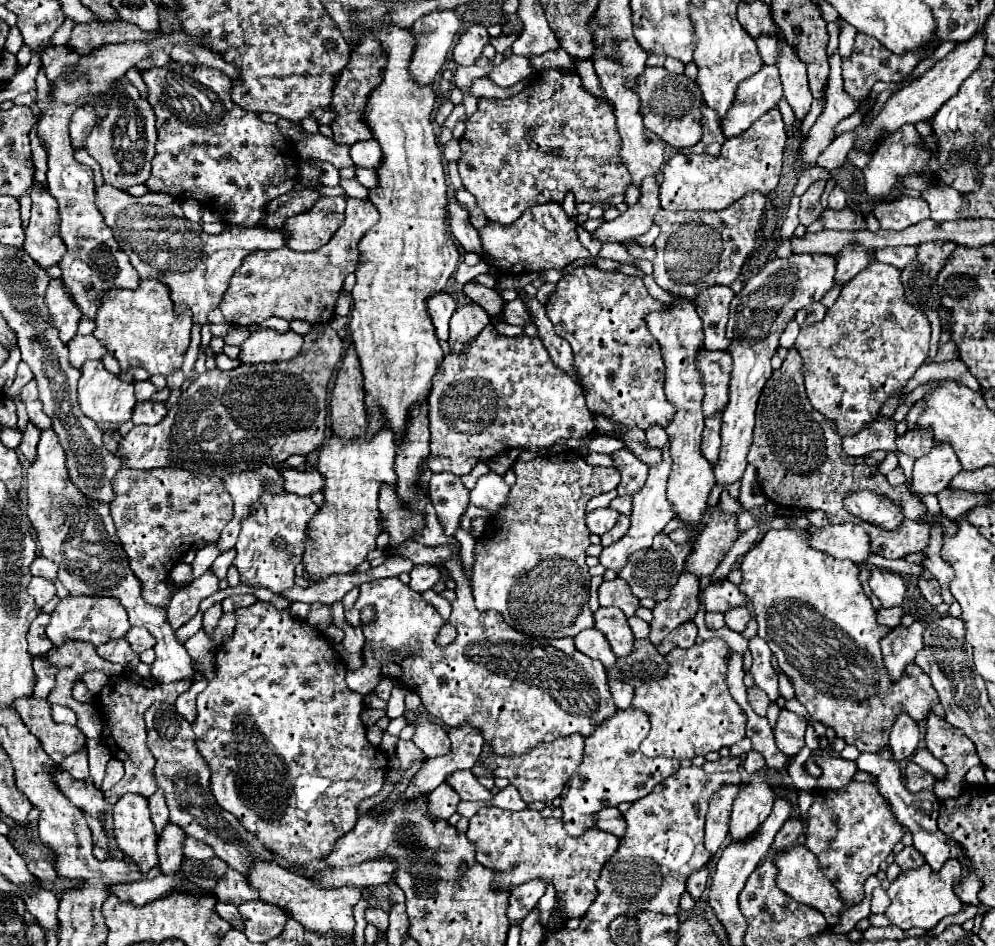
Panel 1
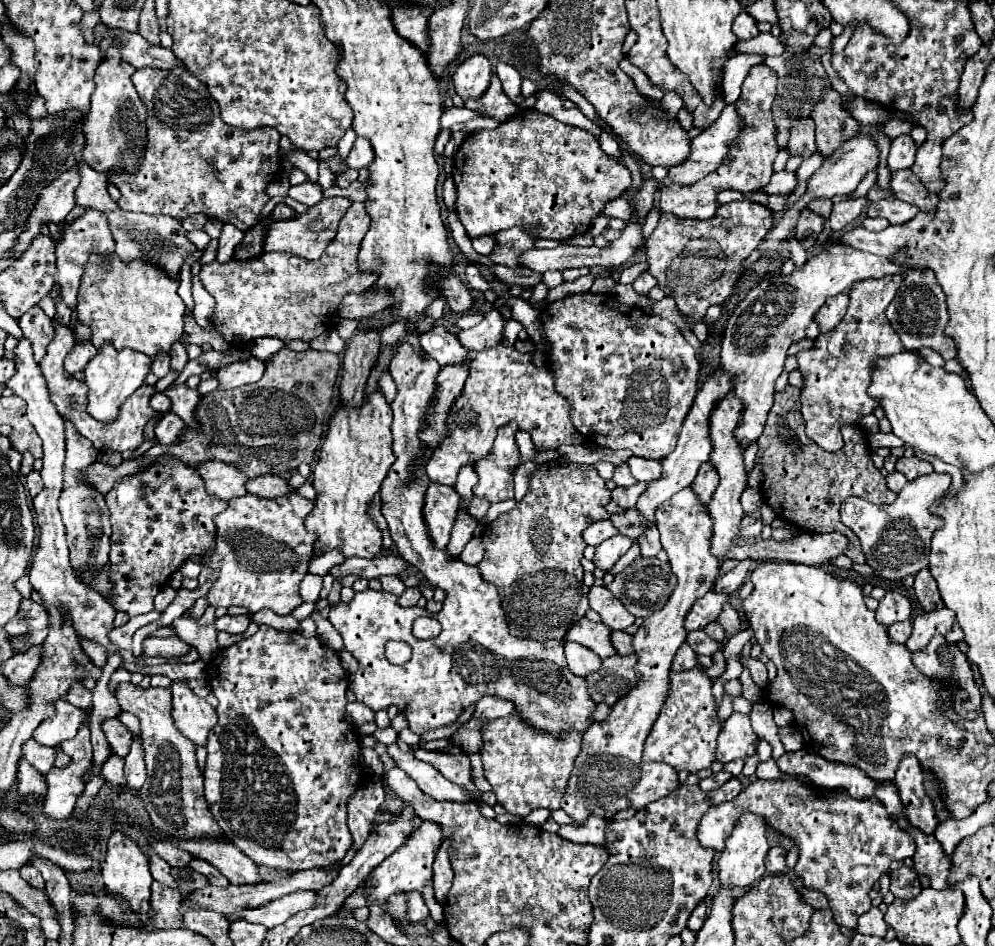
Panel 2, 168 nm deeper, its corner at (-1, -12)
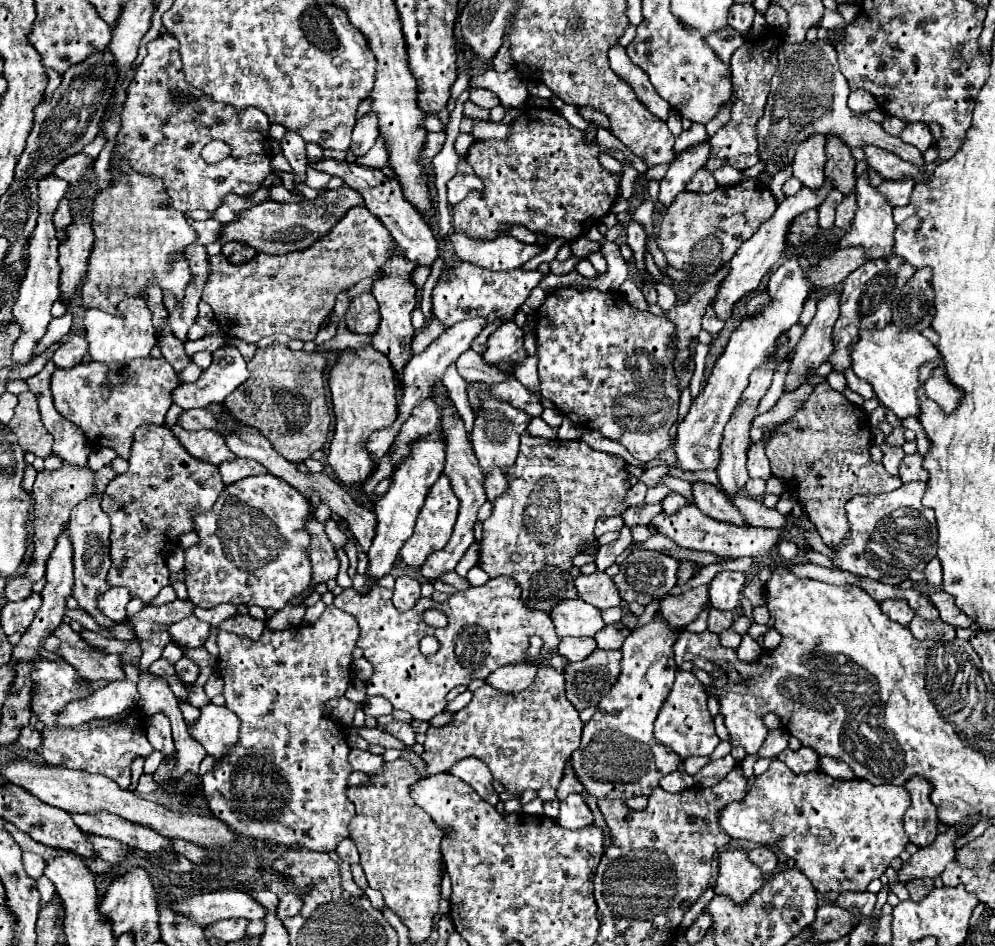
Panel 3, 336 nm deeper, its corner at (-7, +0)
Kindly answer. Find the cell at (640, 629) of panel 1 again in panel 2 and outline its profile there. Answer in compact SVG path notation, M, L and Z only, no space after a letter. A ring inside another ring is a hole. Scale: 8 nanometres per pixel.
M614 630L614 632L610 634L610 638L612 638L612 644L614 644L616 654L620 654L620 656L632 654L632 636L630 636L630 634L620 632L620 630Z

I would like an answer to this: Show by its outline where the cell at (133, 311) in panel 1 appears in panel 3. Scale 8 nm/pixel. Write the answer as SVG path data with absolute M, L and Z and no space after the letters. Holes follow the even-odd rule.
M122 162L120 170L128 176L112 180L110 188L94 196L92 230L96 240L82 284L84 308L98 308L114 316L124 316L118 310L120 300L128 296L144 298L150 282L172 292L176 302L180 302L192 278L186 246L198 238L182 212L160 208L160 204L166 202L160 180L150 180L132 172L128 162Z

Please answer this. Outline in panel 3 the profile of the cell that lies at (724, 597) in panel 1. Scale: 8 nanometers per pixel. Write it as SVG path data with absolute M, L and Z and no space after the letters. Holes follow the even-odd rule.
M708 586L690 588L680 596L664 596L658 612L676 624L676 628L684 628L698 618L698 614L708 604Z

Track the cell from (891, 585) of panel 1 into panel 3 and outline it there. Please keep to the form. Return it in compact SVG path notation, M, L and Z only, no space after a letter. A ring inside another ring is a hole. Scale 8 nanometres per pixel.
M900 598L884 600L884 602L880 604L880 608L882 608L882 612L884 612L888 618L892 618L894 622L898 622L898 624L902 624L902 626L908 626L910 620L914 618L914 610L908 606L906 600L900 600Z

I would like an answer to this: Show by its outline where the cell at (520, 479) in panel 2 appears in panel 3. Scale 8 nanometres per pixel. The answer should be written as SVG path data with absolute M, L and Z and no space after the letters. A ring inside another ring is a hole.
M490 468L486 474L486 494L492 496L492 500L500 494L504 494L508 490L508 478L504 476L504 472L500 468Z

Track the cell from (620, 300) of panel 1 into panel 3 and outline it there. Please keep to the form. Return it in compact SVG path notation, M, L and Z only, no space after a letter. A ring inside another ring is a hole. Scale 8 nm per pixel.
M558 288L548 294L536 314L542 396L552 400L574 424L598 430L602 436L628 448L636 460L648 462L672 446L670 428L678 420L680 384L672 366L676 358L674 338L676 326L670 318L630 306L620 292Z

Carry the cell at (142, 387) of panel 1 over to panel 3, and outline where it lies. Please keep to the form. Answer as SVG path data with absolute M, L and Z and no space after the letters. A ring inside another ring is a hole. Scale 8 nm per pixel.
M220 348L212 354L212 364L202 372L200 380L194 384L180 384L172 390L172 402L184 410L204 408L212 402L222 402L230 392L234 392L250 372L242 354L236 348Z

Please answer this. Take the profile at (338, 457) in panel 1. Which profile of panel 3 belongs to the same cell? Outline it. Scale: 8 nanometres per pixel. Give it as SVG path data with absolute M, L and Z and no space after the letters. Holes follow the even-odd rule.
M364 346L360 350L344 350L340 354L338 364L330 370L330 392L336 416L336 428L328 450L328 464L346 488L360 486L366 478L370 478L374 468L374 458L366 450L366 442L372 432L392 426L398 418L396 398L396 374L392 372L392 364L372 346Z

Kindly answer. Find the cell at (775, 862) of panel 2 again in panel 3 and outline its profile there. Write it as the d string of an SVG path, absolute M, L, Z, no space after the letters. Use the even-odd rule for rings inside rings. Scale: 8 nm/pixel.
M768 846L752 848L752 850L750 850L750 856L752 856L752 860L756 860L756 864L760 864L760 868L762 868L766 874L772 874L774 868L778 866L778 858L776 858L776 854L772 852L772 848L768 848Z

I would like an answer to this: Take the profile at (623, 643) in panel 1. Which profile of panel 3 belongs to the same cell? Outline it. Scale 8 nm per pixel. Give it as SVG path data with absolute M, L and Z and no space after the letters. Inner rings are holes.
M564 600L550 612L558 636L596 636L606 624L600 610L584 600Z

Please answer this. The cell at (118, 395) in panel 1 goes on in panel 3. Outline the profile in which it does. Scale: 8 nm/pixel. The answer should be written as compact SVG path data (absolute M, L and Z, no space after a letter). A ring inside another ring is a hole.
M128 298L120 302L120 310L124 318L110 316L102 310L88 310L84 318L86 336L90 342L90 356L94 362L102 362L108 366L108 384L110 386L124 386L128 384L128 370L126 364L134 358L148 358L150 350L156 346L152 314L146 306L144 298Z

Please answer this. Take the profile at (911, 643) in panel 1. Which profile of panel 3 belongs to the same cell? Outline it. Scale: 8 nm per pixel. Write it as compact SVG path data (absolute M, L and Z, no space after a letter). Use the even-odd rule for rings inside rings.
M936 590L930 596L930 602L938 608L942 622L954 624L954 626L960 626L960 628L968 628L970 626L970 620L966 618L966 614L960 612L960 608L956 608L952 594L948 594L944 590Z

